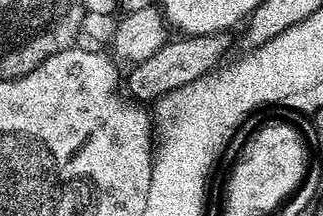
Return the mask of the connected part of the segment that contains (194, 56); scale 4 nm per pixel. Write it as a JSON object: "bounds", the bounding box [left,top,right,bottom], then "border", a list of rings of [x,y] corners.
{"bounds":[125,31,231,101],"border":[[[218,31],[204,35],[175,37],[179,39],[172,38],[161,49],[157,49],[157,53],[153,53],[153,57],[134,64],[128,70],[131,71],[128,75],[126,72],[125,87],[130,98],[136,101],[148,101],[147,99],[157,101],[170,91],[176,91],[193,81],[197,81],[202,75],[210,75],[223,60],[228,58],[226,55],[227,50],[231,47],[231,37],[226,31]]]}

